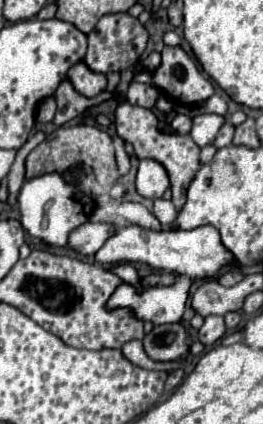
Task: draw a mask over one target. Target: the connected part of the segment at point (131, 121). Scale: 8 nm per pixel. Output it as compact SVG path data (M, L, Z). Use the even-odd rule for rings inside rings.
M128 102L120 104L114 112L116 116L116 132L122 140L130 142L134 146L134 152L138 158L152 158L160 162L168 176L170 176L170 190L172 190L172 202L176 208L180 208L186 202L186 188L190 180L194 178L198 166L200 166L200 148L190 138L190 134L168 134L158 128L156 116L140 106L132 106Z

